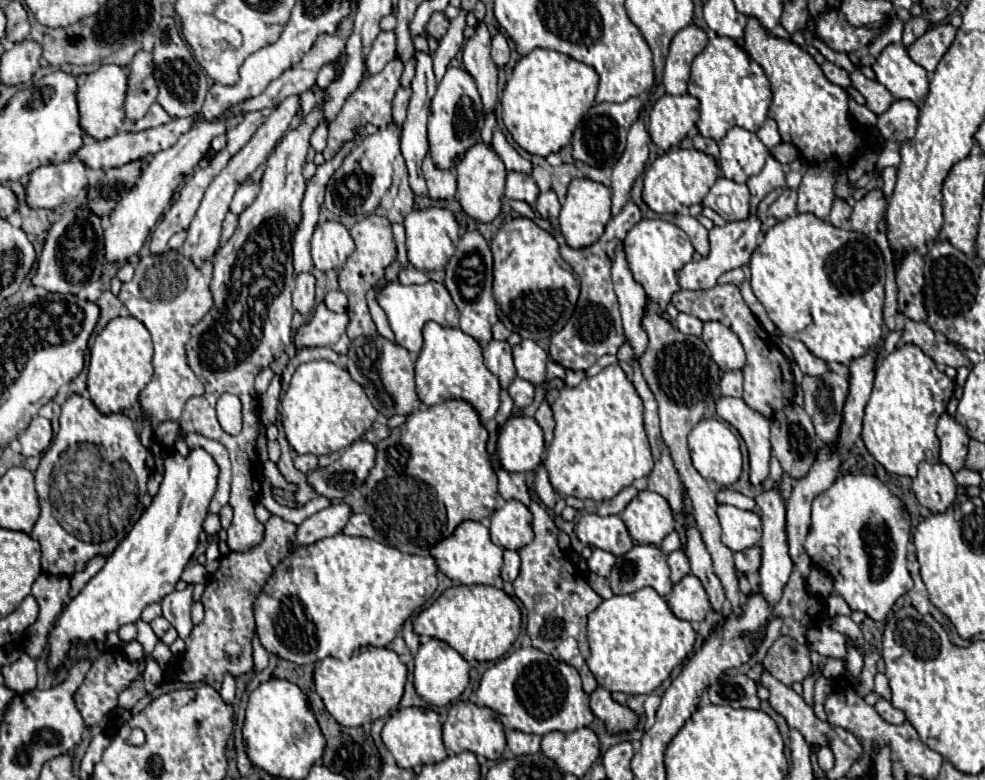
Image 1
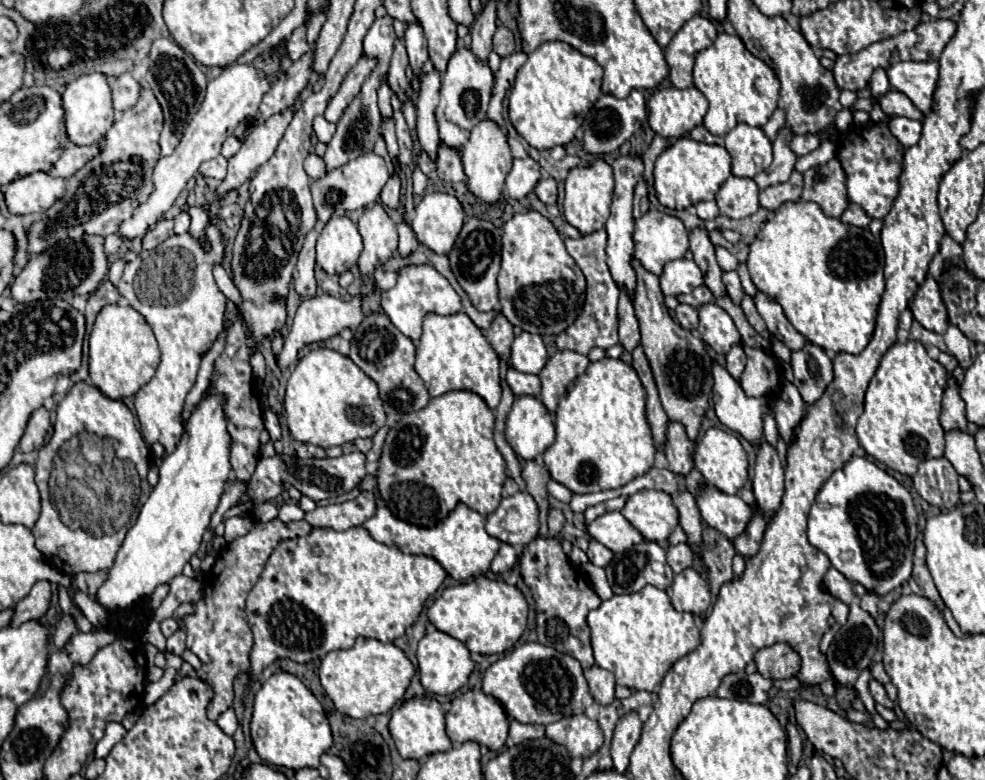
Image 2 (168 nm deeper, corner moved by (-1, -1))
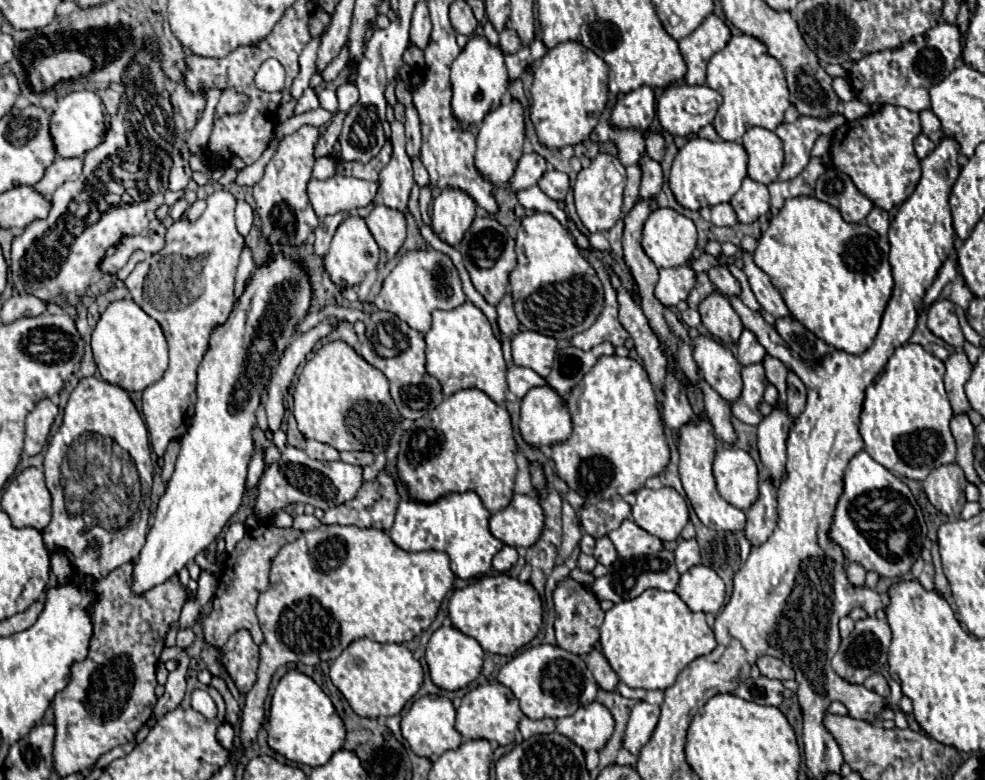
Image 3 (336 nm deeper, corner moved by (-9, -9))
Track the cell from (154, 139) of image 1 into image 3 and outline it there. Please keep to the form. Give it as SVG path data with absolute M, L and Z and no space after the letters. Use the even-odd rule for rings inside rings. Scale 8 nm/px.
M56 156L52 166L46 168L46 174L40 182L36 182L32 188L42 194L42 196L52 196L52 192L68 182L68 180L76 180L80 176L80 168L82 168L82 160L80 158L62 158L62 156Z

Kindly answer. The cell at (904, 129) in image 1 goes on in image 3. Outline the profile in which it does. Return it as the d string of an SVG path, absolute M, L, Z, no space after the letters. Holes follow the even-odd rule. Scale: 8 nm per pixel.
M920 134L920 136L916 138L914 146L916 146L916 154L918 154L918 158L920 158L920 160L922 160L922 158L926 158L926 156L936 148L936 144L934 144L930 138L926 138L924 134Z

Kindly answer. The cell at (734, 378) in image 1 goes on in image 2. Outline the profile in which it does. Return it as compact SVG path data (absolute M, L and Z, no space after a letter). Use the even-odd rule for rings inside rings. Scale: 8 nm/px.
M736 344L732 346L732 350L726 354L726 370L732 378L740 380L742 372L744 372L744 362L746 362L746 356L744 356L744 350L742 350L742 344Z

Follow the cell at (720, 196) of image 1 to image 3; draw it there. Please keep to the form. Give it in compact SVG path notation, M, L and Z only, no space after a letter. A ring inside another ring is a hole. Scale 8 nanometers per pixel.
M744 178L742 188L734 194L730 204L736 210L738 222L750 224L770 210L770 194L764 184L754 182L752 178Z

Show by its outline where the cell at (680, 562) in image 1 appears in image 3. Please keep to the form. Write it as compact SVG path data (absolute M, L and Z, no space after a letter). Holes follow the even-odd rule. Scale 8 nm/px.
M694 538L680 540L674 554L676 554L676 568L680 574L684 574L688 568L700 564L700 550L698 550L698 542Z

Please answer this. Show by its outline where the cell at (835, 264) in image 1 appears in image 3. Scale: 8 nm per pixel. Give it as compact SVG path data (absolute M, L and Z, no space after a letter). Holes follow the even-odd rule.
M796 196L796 198L790 198L784 202L784 206L780 208L780 212L776 216L770 218L770 224L768 224L768 230L762 232L760 240L758 240L758 246L754 250L754 262L758 268L762 268L774 282L774 286L780 290L790 314L800 320L810 332L814 332L818 338L822 338L826 344L830 344L832 348L836 350L844 350L844 352L850 352L850 354L860 354L864 350L868 350L872 346L872 340L880 328L880 320L882 320L882 314L884 314L884 308L892 296L892 286L894 286L894 280L892 280L892 270L890 270L890 262L888 262L888 240L882 240L872 228L868 228L866 224L848 224L842 216L840 216L840 210L830 206L828 202L822 202L814 196Z

